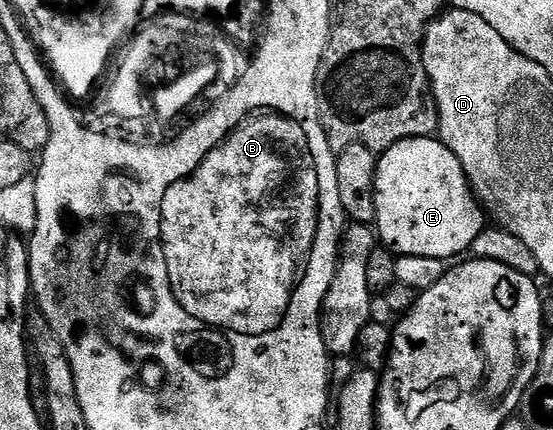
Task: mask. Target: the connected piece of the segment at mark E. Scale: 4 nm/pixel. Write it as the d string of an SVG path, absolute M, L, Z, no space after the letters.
M434 136L405 138L381 151L374 181L374 203L377 241L395 255L454 260L465 255L476 236L488 226L482 203L474 197L460 160Z

